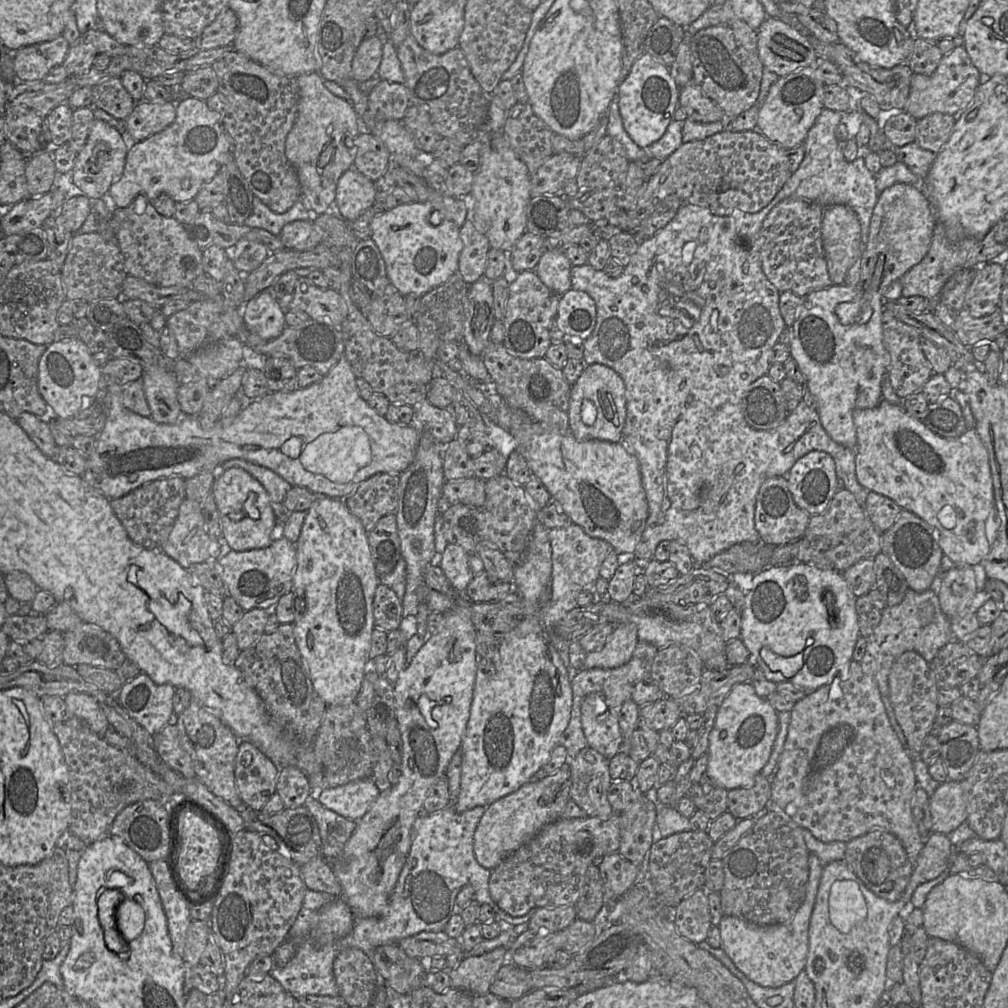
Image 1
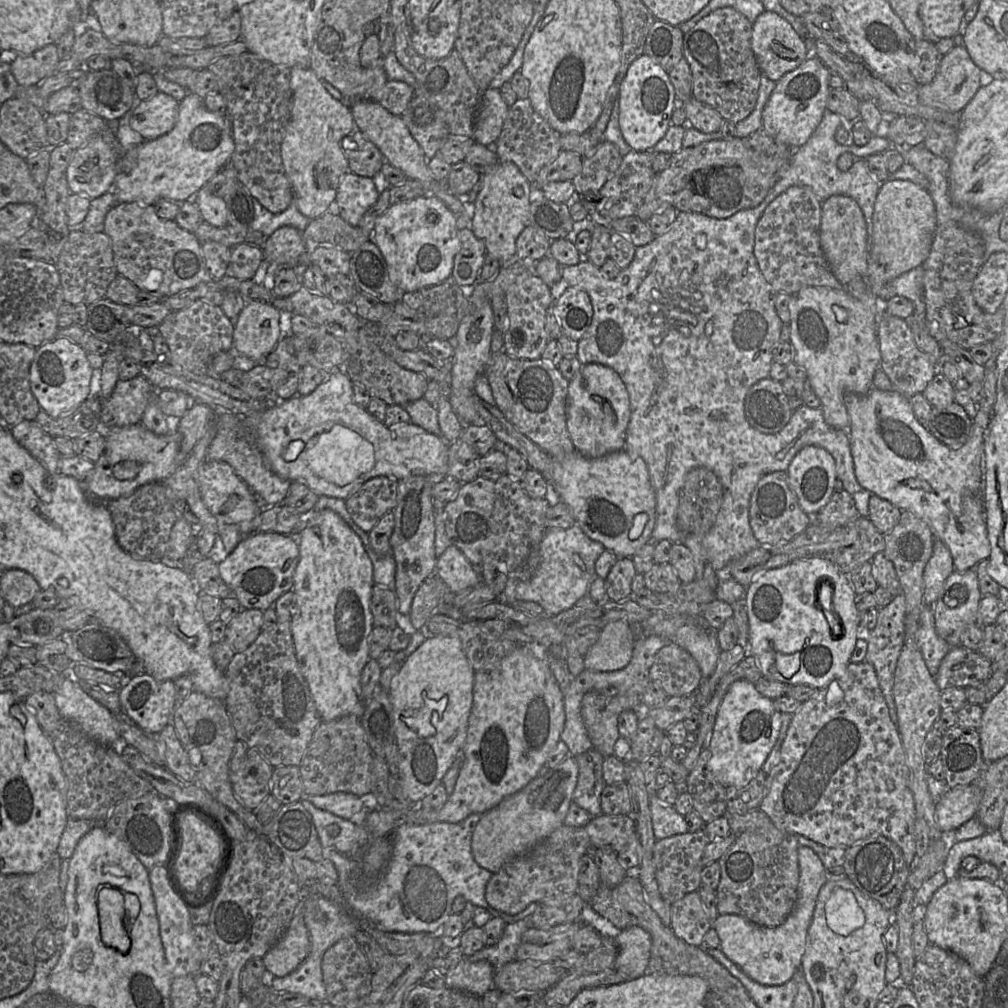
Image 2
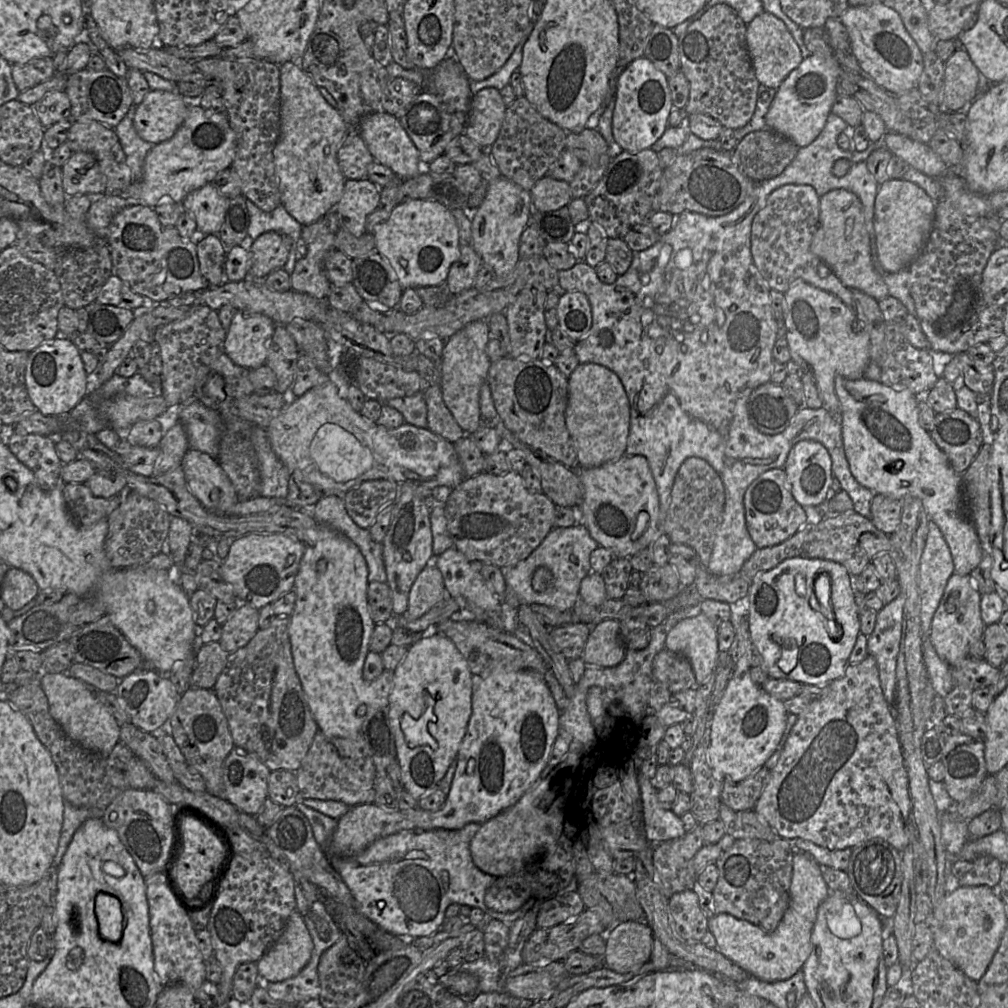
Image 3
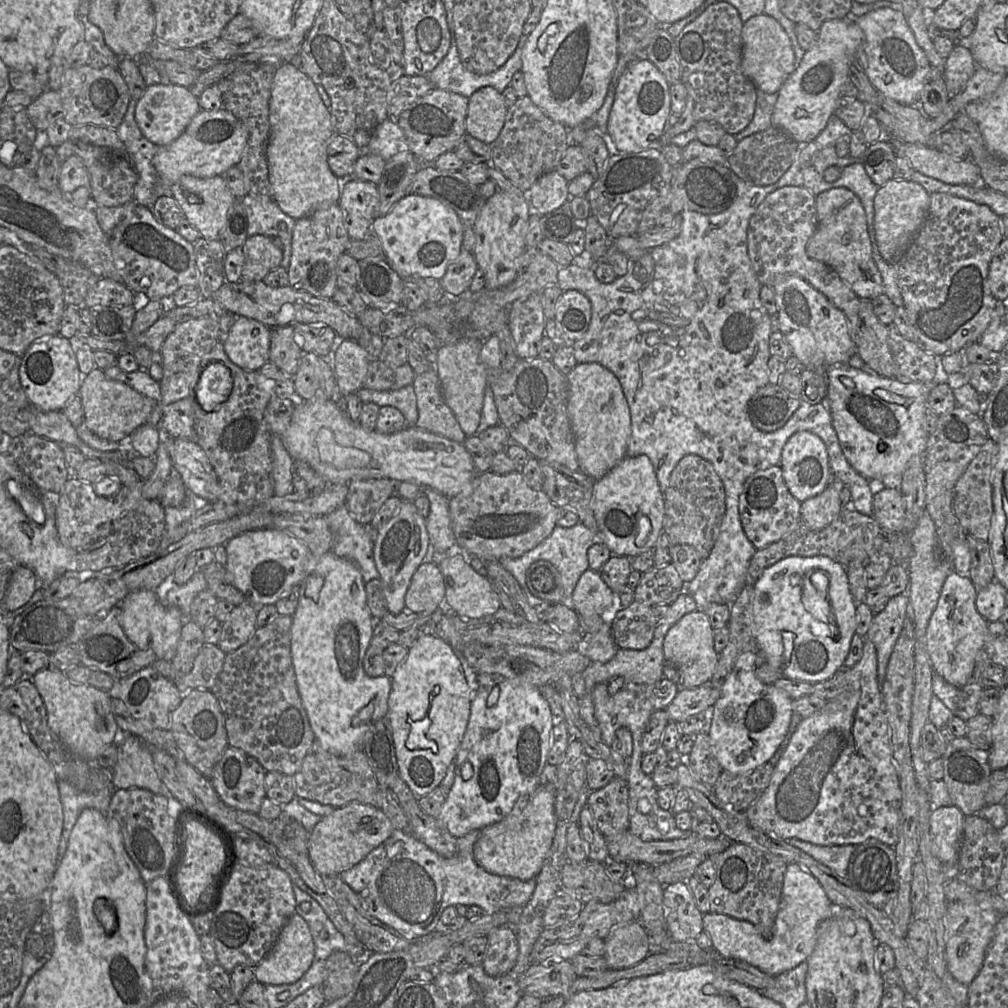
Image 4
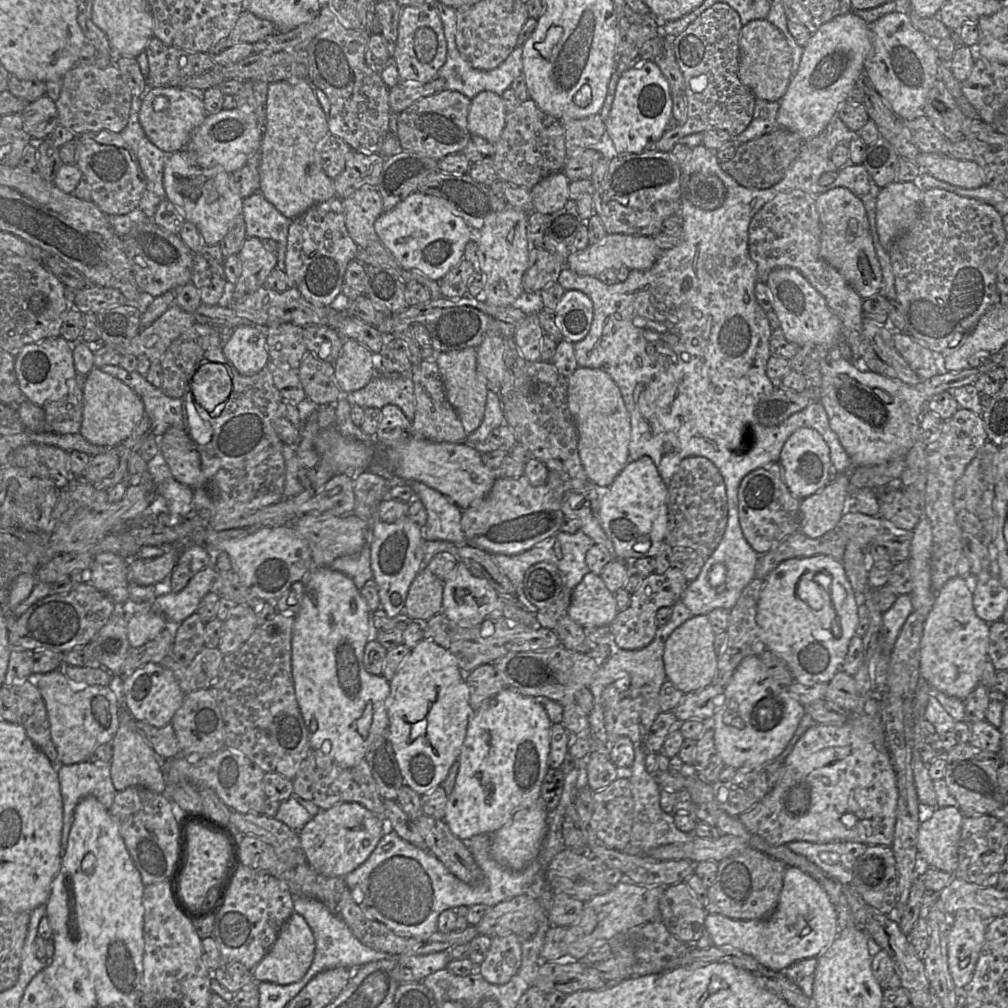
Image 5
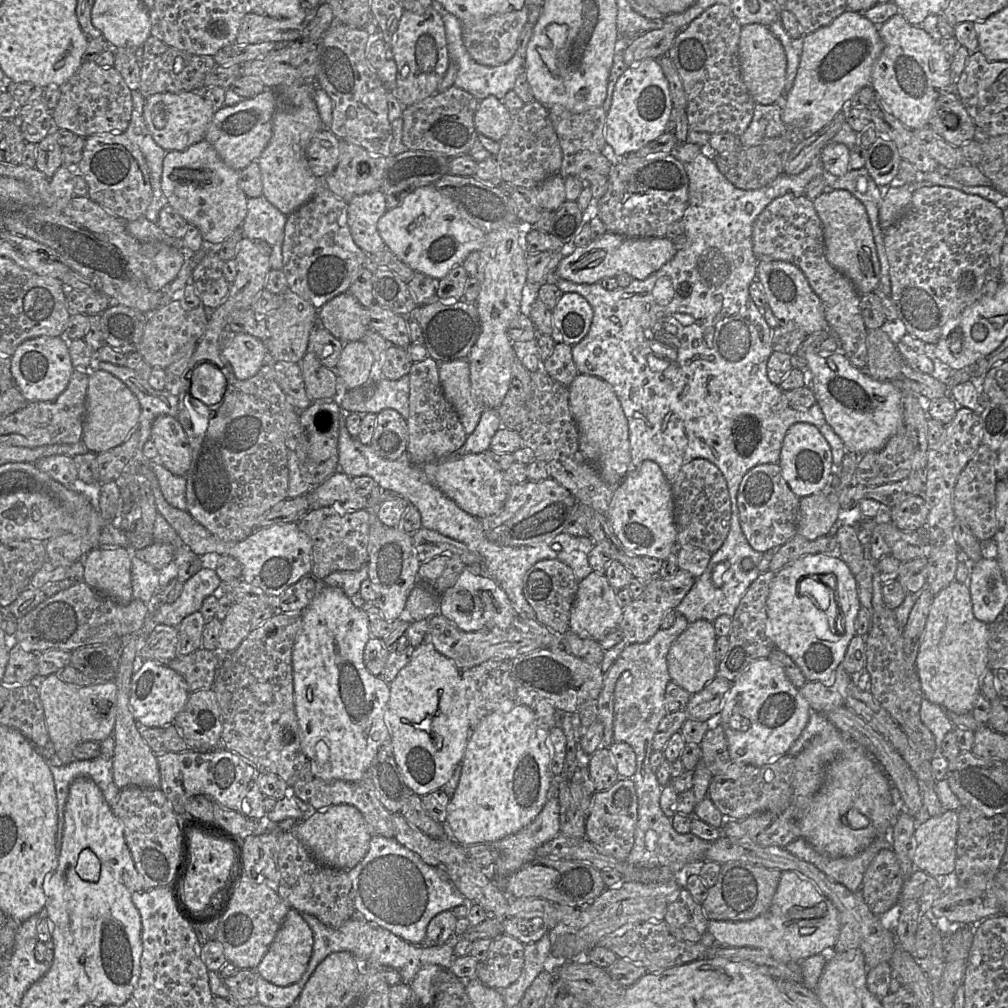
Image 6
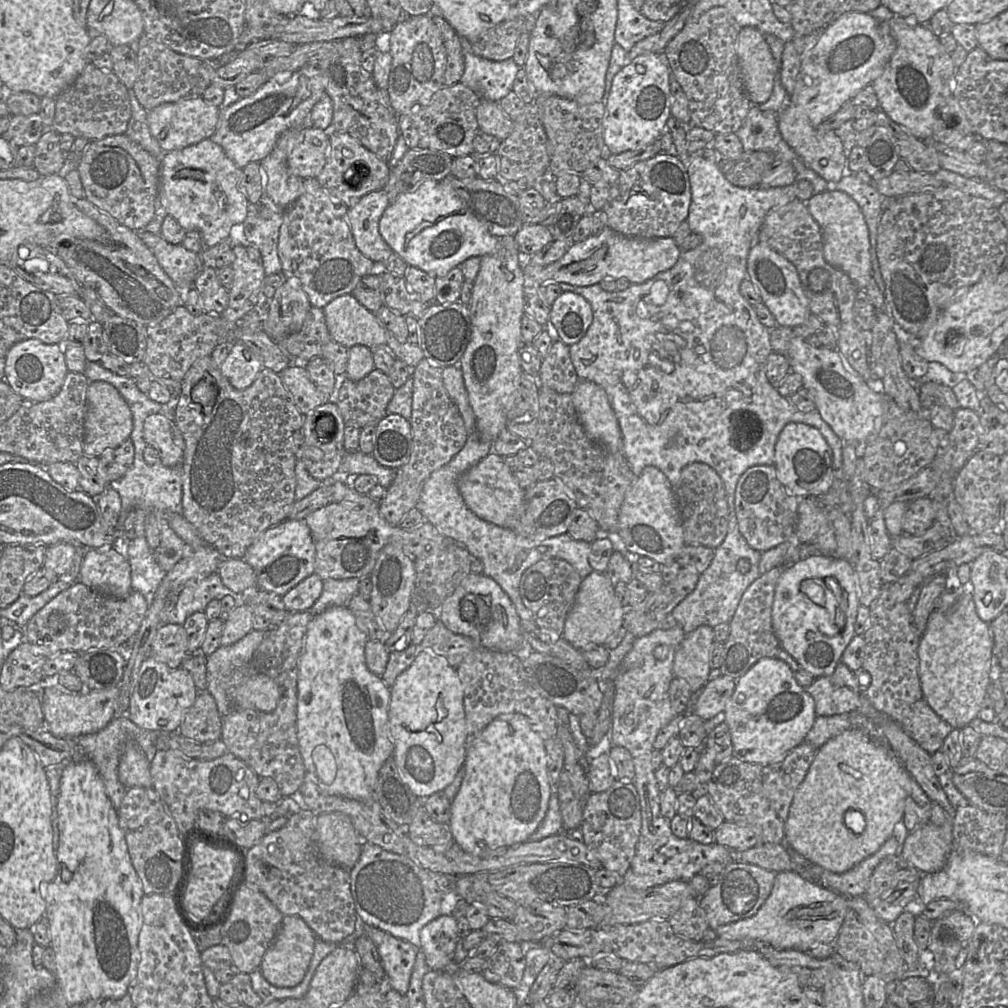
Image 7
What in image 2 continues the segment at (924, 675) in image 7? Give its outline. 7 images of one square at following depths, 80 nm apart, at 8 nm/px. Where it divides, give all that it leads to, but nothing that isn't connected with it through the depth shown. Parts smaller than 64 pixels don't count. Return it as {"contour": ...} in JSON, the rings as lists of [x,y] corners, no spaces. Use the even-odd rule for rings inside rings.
{"contour":[[[975,568],[964,572],[954,570],[946,579],[943,590],[934,604],[937,634],[951,647],[961,645],[963,629],[979,622],[980,592]]]}

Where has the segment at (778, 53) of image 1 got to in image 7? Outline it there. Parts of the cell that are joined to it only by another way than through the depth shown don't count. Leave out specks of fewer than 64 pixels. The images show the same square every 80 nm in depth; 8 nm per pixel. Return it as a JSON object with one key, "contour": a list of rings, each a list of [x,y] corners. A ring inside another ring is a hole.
{"contour":[[[740,28],[736,54],[741,80],[752,104],[765,103],[778,78],[779,64],[774,60],[765,36],[756,28]]]}

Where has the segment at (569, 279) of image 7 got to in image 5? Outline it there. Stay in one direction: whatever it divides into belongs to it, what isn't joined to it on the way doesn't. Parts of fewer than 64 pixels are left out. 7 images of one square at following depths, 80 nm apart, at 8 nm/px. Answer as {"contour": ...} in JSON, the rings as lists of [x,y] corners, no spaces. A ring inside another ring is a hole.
{"contour":[[[606,234],[599,242],[588,245],[585,249],[571,252],[566,259],[566,267],[579,275],[597,276],[608,269],[621,266],[629,270],[645,271],[653,267],[662,255],[661,250],[650,236],[636,236],[627,234]]]}

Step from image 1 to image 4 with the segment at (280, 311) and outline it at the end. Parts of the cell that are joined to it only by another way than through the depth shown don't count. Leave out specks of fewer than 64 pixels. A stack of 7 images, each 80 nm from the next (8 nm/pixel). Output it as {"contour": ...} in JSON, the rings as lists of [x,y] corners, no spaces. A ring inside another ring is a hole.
{"contour":[[[237,316],[224,350],[229,359],[246,371],[259,371],[269,361],[270,329],[261,322]]]}

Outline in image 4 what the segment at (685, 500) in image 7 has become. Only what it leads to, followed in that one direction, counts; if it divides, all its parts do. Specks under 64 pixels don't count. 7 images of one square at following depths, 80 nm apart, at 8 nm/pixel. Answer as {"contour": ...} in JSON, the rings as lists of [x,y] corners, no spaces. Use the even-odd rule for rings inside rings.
{"contour":[[[695,454],[684,456],[671,473],[664,493],[664,508],[663,532],[670,543],[691,546],[702,560],[706,559],[714,547],[726,512],[724,485],[713,465]]]}

